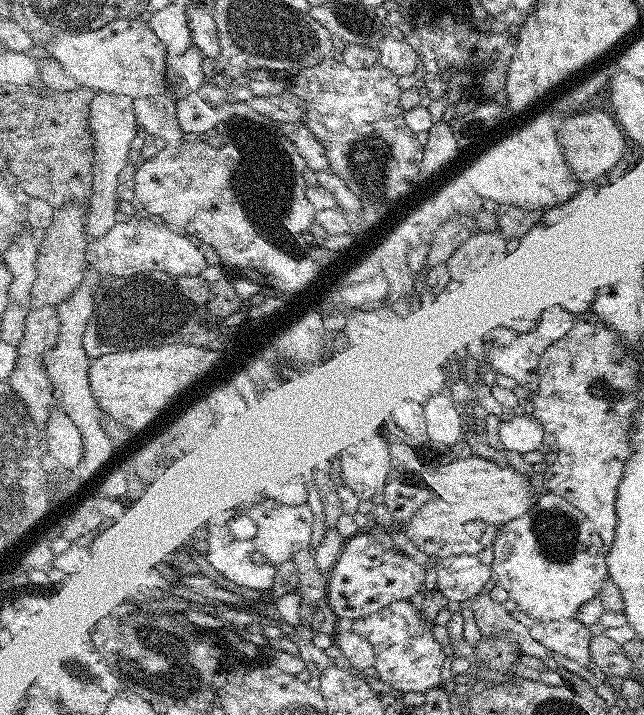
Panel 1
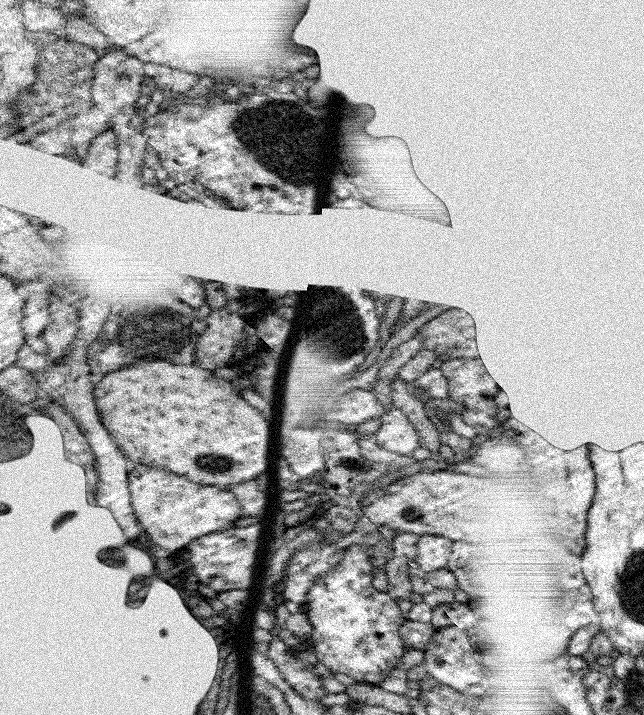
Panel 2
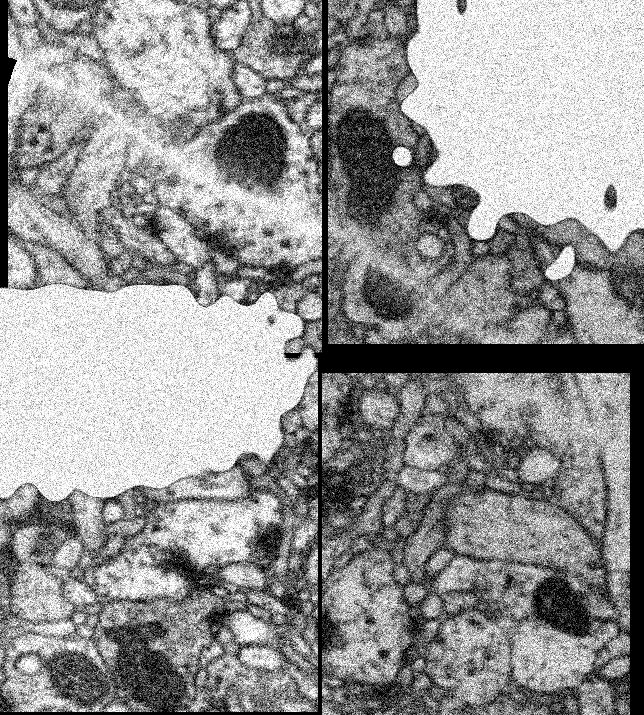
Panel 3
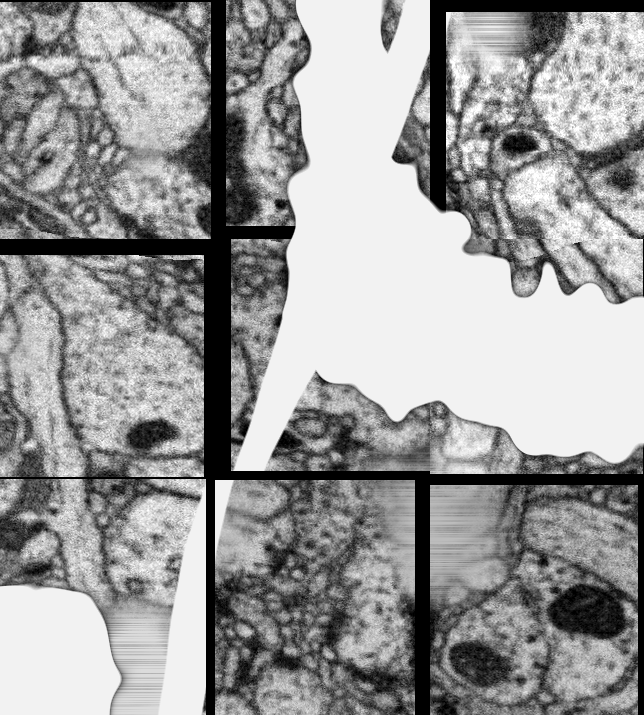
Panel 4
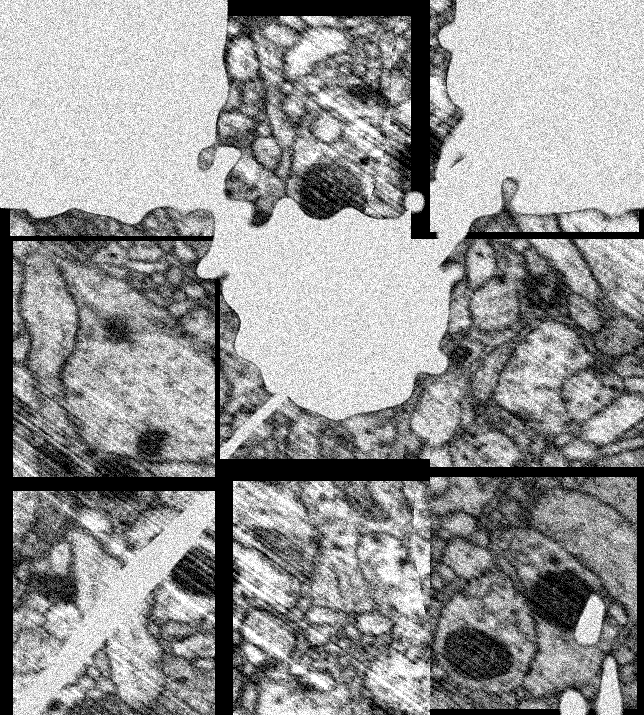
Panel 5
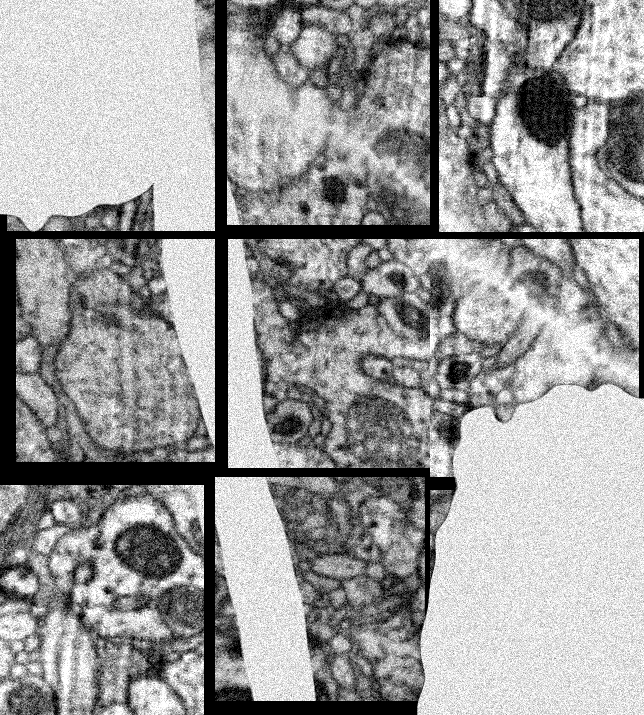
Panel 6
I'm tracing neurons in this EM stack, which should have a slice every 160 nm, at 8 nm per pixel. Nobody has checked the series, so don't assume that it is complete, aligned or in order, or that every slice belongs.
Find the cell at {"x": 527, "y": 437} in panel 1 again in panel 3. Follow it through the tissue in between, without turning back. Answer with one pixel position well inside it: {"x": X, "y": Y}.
{"x": 538, "y": 466}

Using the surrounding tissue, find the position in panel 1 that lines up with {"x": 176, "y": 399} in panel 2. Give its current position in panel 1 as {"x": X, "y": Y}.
{"x": 169, "y": 376}

